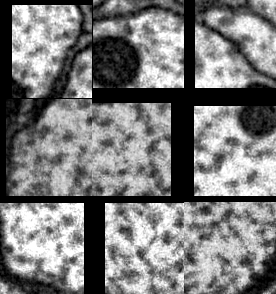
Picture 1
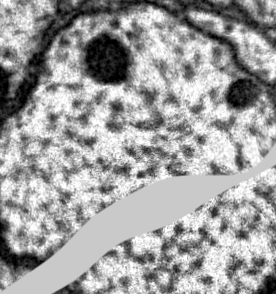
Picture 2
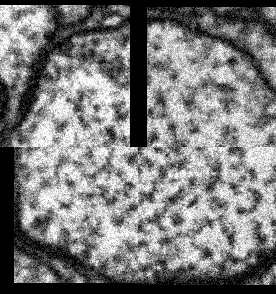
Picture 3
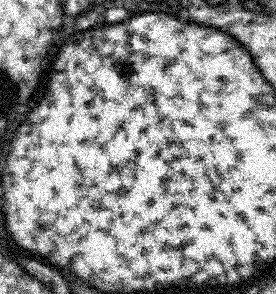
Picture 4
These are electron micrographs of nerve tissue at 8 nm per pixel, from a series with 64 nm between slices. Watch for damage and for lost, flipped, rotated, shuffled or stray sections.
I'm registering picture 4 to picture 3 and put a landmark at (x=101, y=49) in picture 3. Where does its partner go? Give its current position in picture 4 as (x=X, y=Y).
(x=109, y=44)

